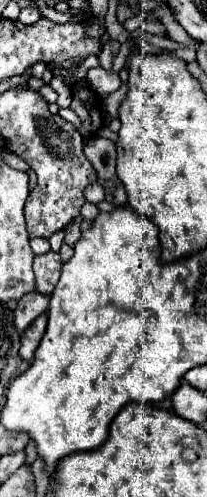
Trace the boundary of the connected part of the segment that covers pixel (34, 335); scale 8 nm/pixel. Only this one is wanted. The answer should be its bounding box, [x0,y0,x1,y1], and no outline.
[19,313,47,361]

